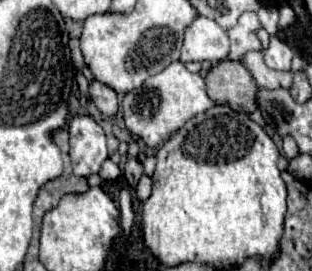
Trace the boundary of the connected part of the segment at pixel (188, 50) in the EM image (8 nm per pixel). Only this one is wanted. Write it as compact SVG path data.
M195 16L195 20L185 28L185 42L181 48L183 62L219 62L229 56L229 38L217 26L215 20L205 16Z

